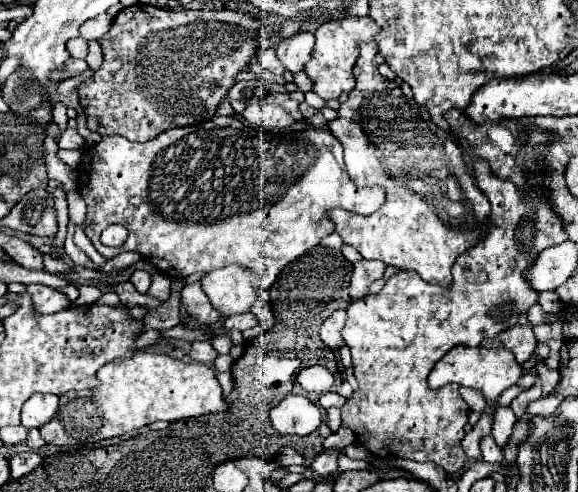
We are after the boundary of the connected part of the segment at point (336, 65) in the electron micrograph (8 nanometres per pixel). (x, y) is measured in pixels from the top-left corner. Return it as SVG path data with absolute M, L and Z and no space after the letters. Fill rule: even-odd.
M343 16L339 20L327 20L315 30L315 48L311 52L311 60L305 64L307 76L313 80L313 92L323 100L339 98L341 94L349 94L355 88L353 80L353 64L359 56L359 42L371 42L381 28L369 16Z

